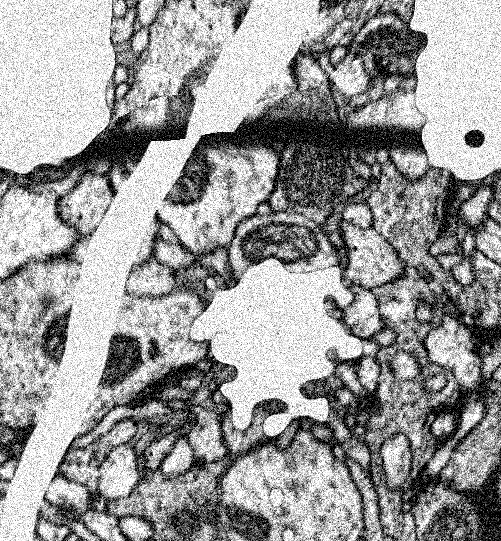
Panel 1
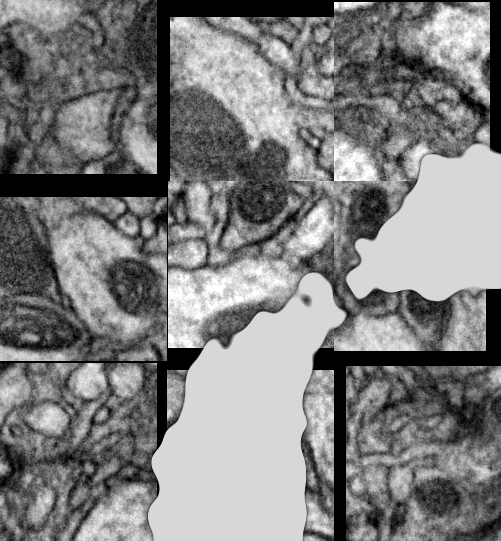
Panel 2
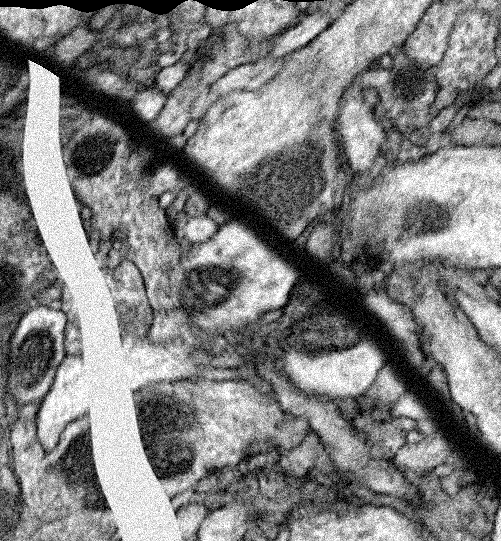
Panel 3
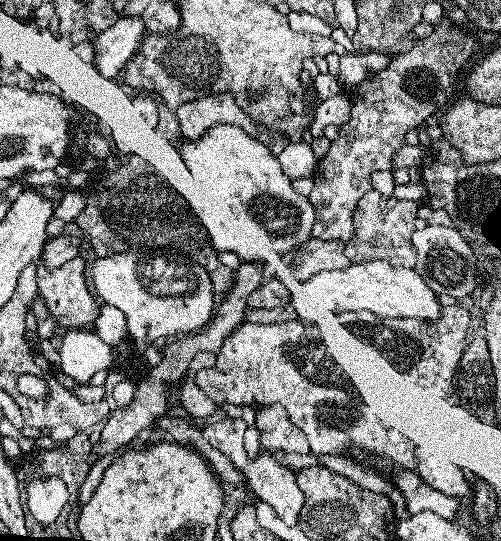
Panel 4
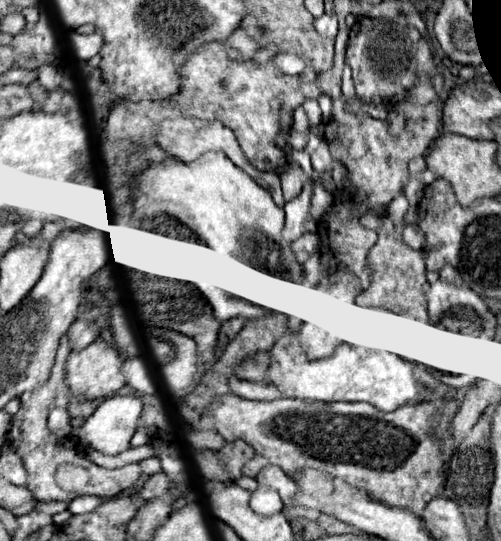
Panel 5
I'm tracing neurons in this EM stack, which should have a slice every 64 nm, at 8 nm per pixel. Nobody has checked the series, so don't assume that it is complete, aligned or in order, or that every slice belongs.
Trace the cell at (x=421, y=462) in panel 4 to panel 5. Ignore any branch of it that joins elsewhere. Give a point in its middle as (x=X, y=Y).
(x=443, y=523)

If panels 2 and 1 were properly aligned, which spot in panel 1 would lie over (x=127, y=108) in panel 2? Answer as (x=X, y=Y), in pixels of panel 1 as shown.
(x=344, y=240)

